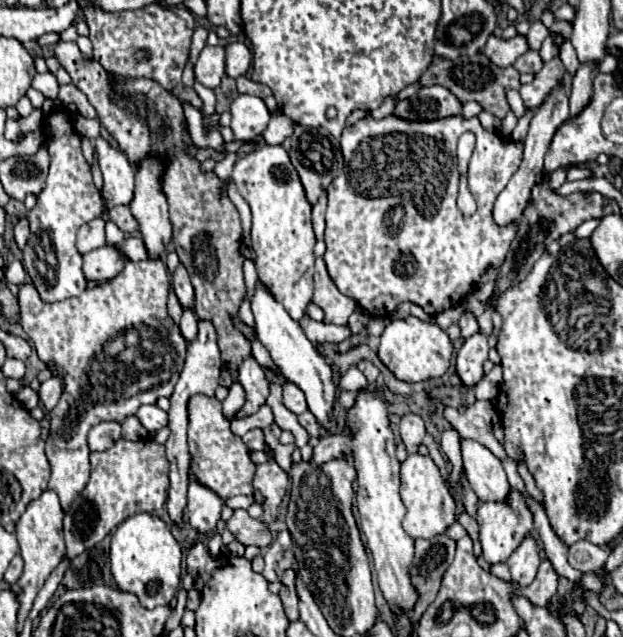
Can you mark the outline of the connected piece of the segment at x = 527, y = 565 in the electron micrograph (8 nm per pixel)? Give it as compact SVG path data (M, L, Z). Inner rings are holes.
M526 537L522 541L522 545L508 557L506 561L508 569L510 569L510 575L512 579L520 585L520 587L526 587L534 581L534 575L540 567L540 557L538 557L538 551L536 551L536 543L532 537Z

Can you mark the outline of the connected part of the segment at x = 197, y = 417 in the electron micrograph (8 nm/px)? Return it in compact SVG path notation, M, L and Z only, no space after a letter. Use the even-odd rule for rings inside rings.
M194 395L188 403L190 427L188 427L188 445L190 445L190 467L192 477L198 479L204 487L214 491L220 499L230 499L236 495L254 495L252 479L256 465L248 455L248 447L230 431L230 421L222 413L222 403L206 395Z

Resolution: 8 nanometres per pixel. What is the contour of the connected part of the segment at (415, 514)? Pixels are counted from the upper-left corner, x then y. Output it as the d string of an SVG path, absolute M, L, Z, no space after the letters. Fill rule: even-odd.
M412 453L402 463L400 477L402 477L400 495L402 495L402 501L408 509L404 523L402 523L406 533L414 539L418 539L418 537L432 539L432 537L444 533L446 527L456 521L456 513L454 513L456 505L454 505L454 499L452 499L442 475L440 475L436 463L430 457L422 457L418 453Z

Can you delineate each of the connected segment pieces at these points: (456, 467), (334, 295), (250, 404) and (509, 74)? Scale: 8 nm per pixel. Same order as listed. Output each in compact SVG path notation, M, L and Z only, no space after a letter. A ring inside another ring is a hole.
M453 427L442 433L440 446L446 456L448 456L449 461L453 464L452 473L448 473L448 483L450 483L450 487L454 487L463 470L463 464L460 450L460 437Z
M322 257L316 259L316 269L314 269L314 301L316 305L324 311L322 323L338 323L346 325L348 317L358 309L358 303L354 299L342 295L334 281L330 279L326 265Z
M248 357L240 369L238 369L238 383L242 387L246 387L246 403L242 405L242 409L238 411L238 419L254 415L268 399L270 389L268 389L268 379L264 375L264 369L256 363L254 357Z
M480 53L476 57L468 57L468 59L462 57L456 61L434 59L430 63L430 67L424 71L420 83L422 85L442 85L442 87L450 89L462 103L476 101L482 105L484 111L494 113L498 119L502 119L510 111L510 105L506 101L506 91L520 89L520 73L514 67L506 67L506 69L496 67L494 63L490 63L490 59L484 53ZM482 63L484 63L484 79L482 79Z

